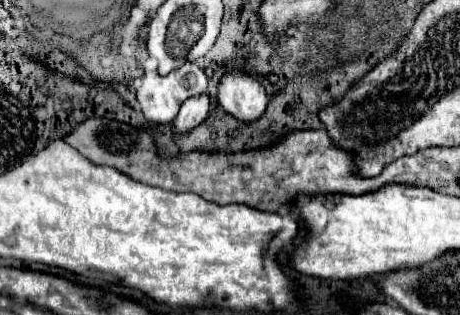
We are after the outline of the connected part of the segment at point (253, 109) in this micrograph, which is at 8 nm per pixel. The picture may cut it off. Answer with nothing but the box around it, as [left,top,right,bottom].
[217,70,267,122]

